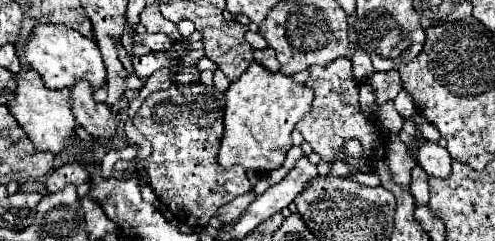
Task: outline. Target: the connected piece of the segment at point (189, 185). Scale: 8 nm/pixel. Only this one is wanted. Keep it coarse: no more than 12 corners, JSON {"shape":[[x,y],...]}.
{"shape":[[170,85],[138,109],[156,197],[186,225],[252,191],[216,163],[224,93]]}

